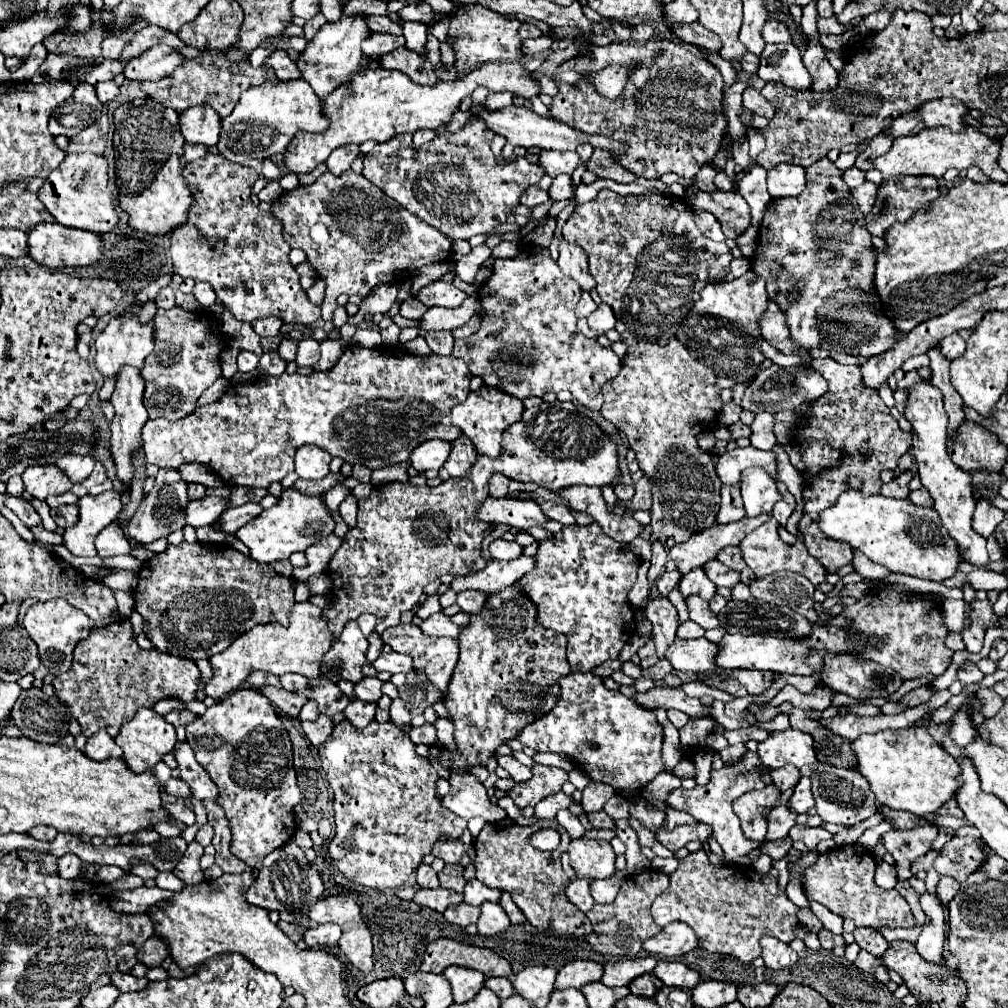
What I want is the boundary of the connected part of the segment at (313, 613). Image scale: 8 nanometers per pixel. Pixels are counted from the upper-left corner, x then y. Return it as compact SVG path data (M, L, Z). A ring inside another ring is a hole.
M298 603L290 613L288 627L280 623L264 623L252 627L226 651L212 655L210 665L214 669L214 677L208 681L204 691L214 699L222 699L230 695L230 691L236 691L254 669L274 675L298 673L310 679L322 677L322 655L330 649L330 645L334 645L334 639L330 635L330 629L326 627L326 621L322 619L322 609L312 603Z

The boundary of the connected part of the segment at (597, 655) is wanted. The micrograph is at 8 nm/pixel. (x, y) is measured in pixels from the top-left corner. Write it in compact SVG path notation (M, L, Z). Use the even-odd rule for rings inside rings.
M570 525L556 533L552 539L542 541L536 553L536 567L526 573L518 583L520 589L528 593L528 597L538 607L538 621L554 629L556 633L564 633L568 637L568 663L572 671L590 671L592 667L616 659L628 637L636 631L634 627L634 609L628 601L628 591L636 581L636 571L640 559L632 553L630 545L618 543L610 539L602 527L598 525Z

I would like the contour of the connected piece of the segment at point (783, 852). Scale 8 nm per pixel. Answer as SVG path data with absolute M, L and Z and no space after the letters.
M786 837L786 839L778 839L778 841L764 841L760 847L758 847L758 851L762 853L762 855L768 855L768 857L772 857L772 861L780 861L782 857L788 857L788 851L792 849L792 839L790 837Z

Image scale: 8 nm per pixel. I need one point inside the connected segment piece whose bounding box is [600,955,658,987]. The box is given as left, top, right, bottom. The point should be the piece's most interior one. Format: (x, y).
(621, 972)

